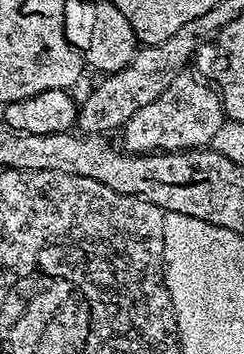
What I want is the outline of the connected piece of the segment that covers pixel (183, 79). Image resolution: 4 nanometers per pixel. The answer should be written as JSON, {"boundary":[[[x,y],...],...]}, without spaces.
{"boundary":[[[189,71],[181,72],[153,103],[131,116],[123,128],[124,148],[146,153],[174,153],[176,149],[199,149],[212,146],[219,127],[227,120],[221,95],[208,80],[200,81]]]}

